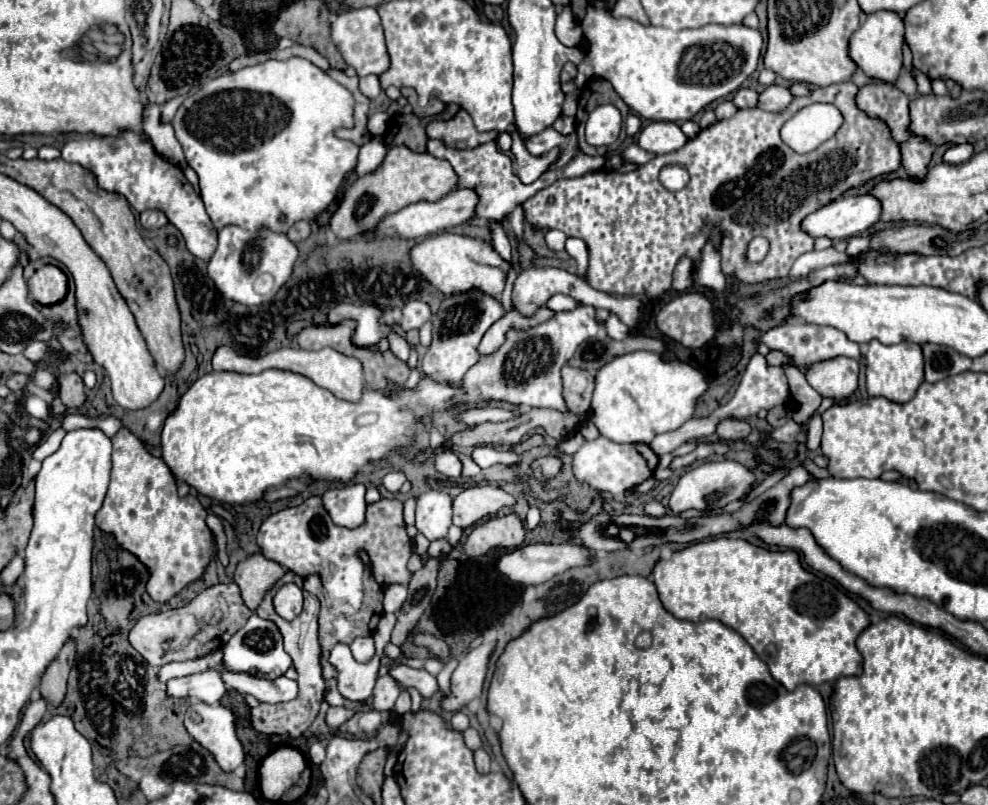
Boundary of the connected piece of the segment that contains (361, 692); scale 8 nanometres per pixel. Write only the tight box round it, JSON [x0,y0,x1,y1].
[329,644,381,700]

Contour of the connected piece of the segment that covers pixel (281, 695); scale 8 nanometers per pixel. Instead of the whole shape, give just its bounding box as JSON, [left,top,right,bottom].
[223,674,299,704]

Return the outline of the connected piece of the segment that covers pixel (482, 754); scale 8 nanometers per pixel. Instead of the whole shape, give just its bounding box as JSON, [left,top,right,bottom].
[475,750,491,774]

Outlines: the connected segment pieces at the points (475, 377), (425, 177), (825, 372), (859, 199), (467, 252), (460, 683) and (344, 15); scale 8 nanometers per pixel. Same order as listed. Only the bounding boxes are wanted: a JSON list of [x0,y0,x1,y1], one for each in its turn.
[[161,306,601,504],[329,146,457,240],[805,358,859,404],[801,194,881,240],[409,232,509,298],[443,642,497,712],[331,8,391,76]]

